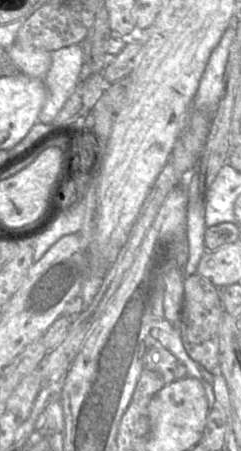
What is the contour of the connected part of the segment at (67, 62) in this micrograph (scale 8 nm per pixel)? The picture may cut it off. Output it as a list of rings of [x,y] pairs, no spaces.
[[[81,44],[64,47],[50,54],[51,67],[44,78],[47,95],[38,121],[53,125],[55,117],[74,93],[79,81],[94,73],[84,62]]]

